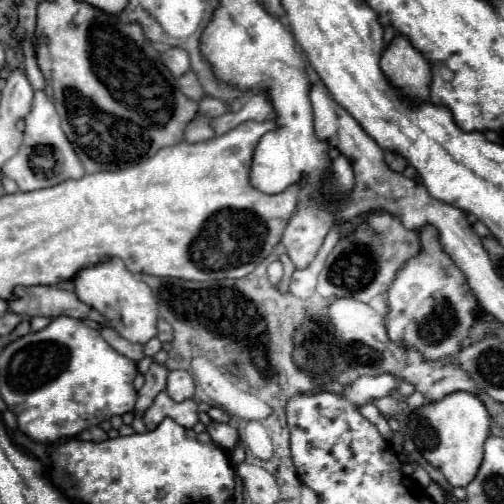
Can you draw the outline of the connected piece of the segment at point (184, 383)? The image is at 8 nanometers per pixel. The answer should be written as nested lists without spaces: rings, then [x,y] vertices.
[[[170,371],[168,375],[168,385],[166,385],[166,393],[174,399],[174,401],[184,401],[184,399],[192,399],[194,397],[194,379],[188,371]]]

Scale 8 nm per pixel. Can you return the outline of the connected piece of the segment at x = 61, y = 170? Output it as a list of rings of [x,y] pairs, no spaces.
[[[36,91],[32,111],[24,117],[24,121],[26,121],[24,143],[22,143],[20,151],[4,165],[4,175],[14,179],[20,191],[46,189],[46,187],[54,187],[62,181],[68,181],[68,179],[80,179],[84,175],[82,163],[80,163],[72,143],[62,133],[56,107],[44,91]]]

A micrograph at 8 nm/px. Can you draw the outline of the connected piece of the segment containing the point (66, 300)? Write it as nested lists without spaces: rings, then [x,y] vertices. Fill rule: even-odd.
[[[36,285],[36,287],[16,287],[14,299],[8,299],[8,311],[14,311],[22,317],[44,315],[56,319],[60,315],[76,317],[76,319],[90,319],[100,325],[106,325],[106,319],[94,311],[94,307],[82,303],[74,291],[62,291],[50,285]]]

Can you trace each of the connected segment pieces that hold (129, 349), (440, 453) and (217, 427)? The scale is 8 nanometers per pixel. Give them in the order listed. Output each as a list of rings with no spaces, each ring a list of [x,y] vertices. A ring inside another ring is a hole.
[[[102,327],[102,329],[100,329],[100,335],[102,335],[118,353],[122,353],[122,355],[134,359],[134,361],[140,361],[140,359],[142,359],[142,345],[130,343],[130,341],[126,341],[126,339],[122,339],[112,327]]]
[[[454,391],[408,413],[410,439],[414,441],[420,455],[432,467],[442,471],[450,487],[466,487],[474,479],[482,463],[482,447],[490,435],[490,425],[490,411],[486,411],[486,405],[478,395],[468,391]]]
[[[210,421],[210,425],[208,425],[206,431],[208,431],[210,437],[212,437],[220,447],[224,447],[226,451],[232,451],[234,445],[236,445],[236,441],[238,441],[238,431],[236,431],[236,427],[234,427],[232,423]]]

